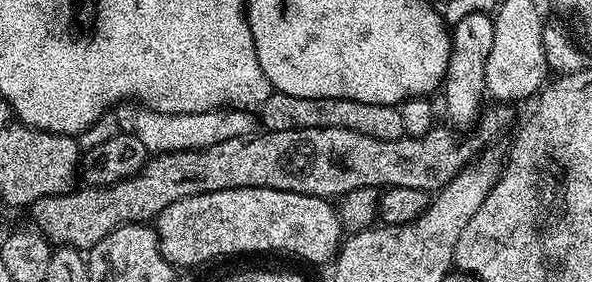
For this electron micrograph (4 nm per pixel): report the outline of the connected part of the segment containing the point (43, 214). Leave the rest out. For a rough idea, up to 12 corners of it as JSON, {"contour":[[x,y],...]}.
{"contour":[[450,126],[377,141],[264,130],[41,197],[30,222],[90,249],[173,201],[260,187],[331,201],[442,190],[477,148]]}

